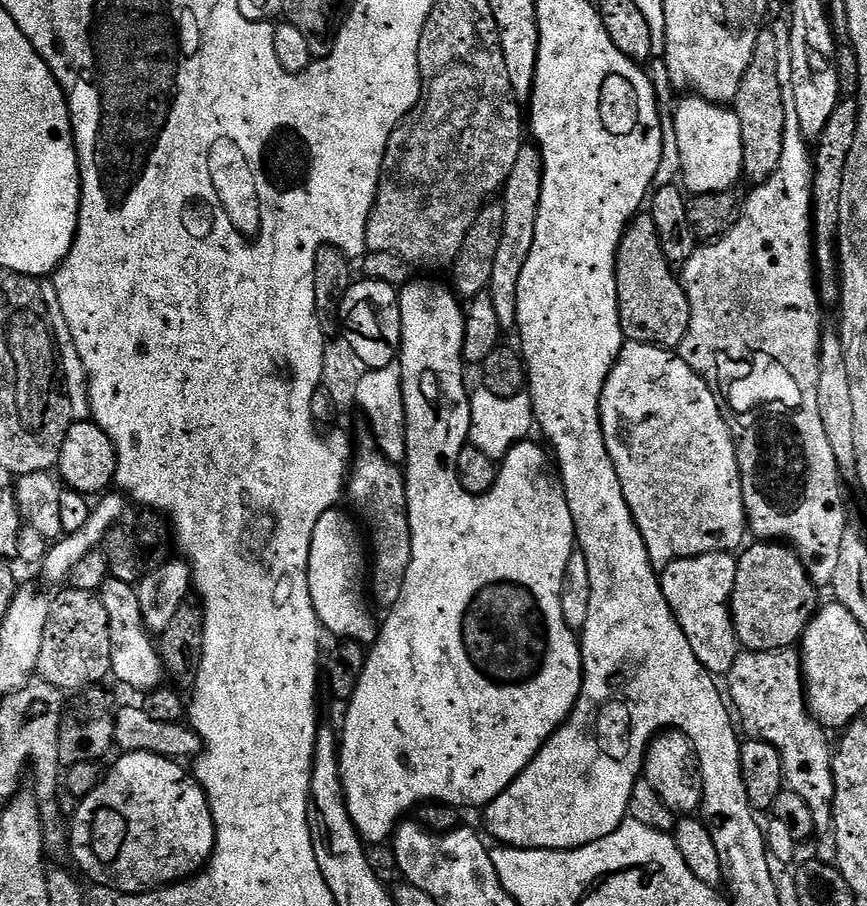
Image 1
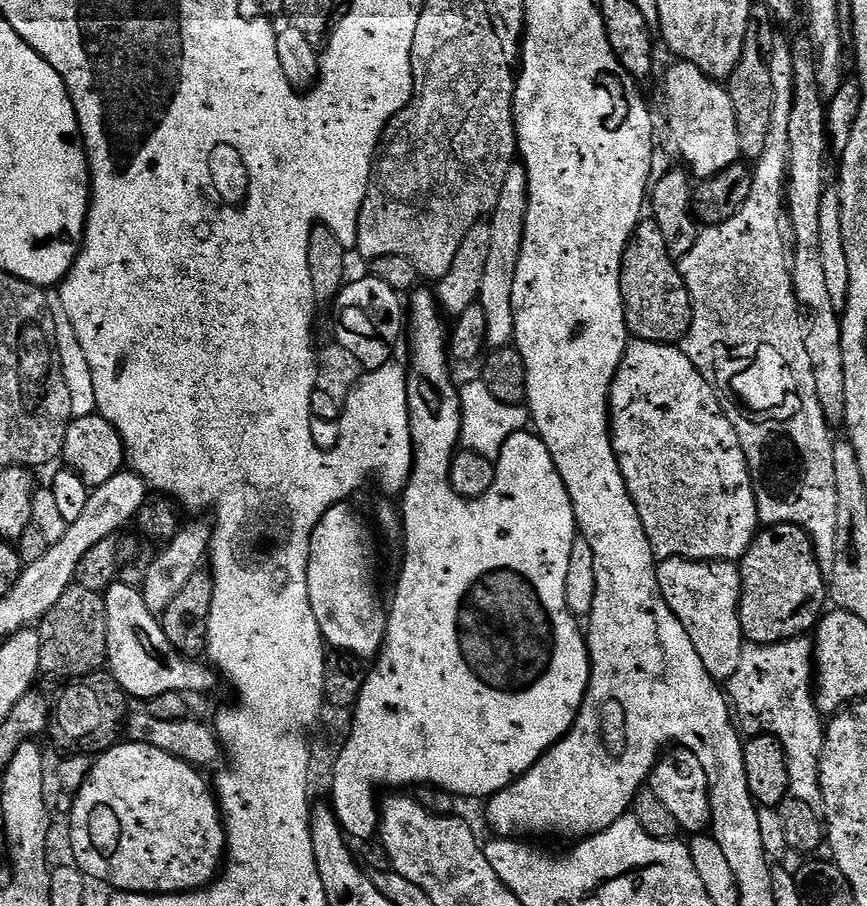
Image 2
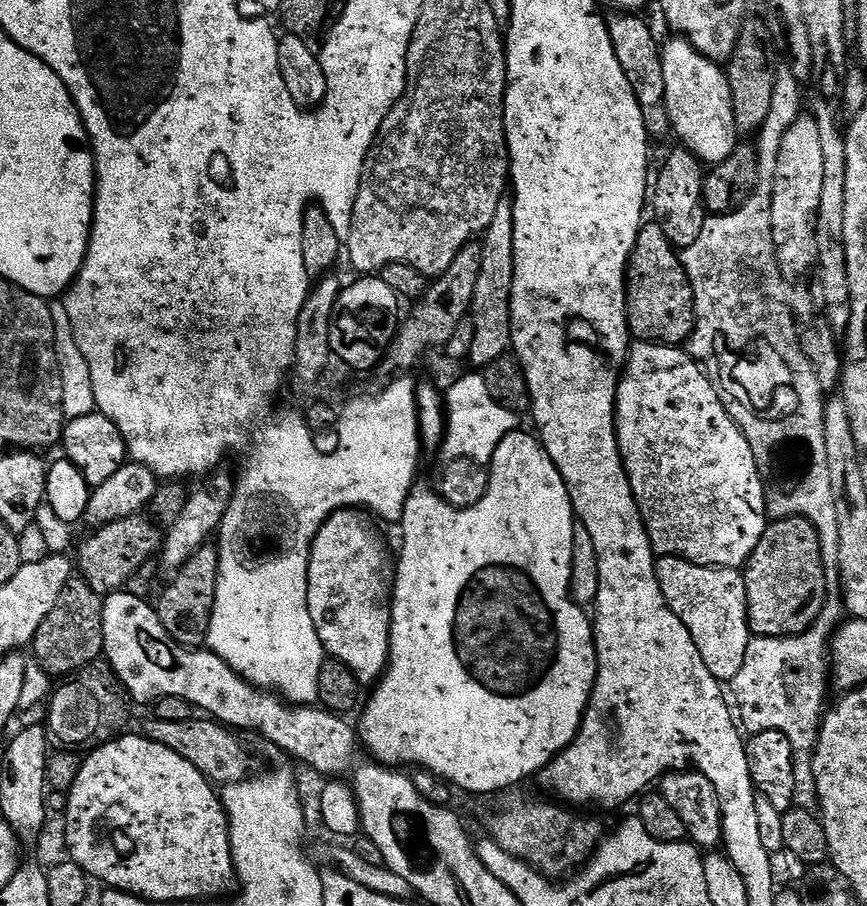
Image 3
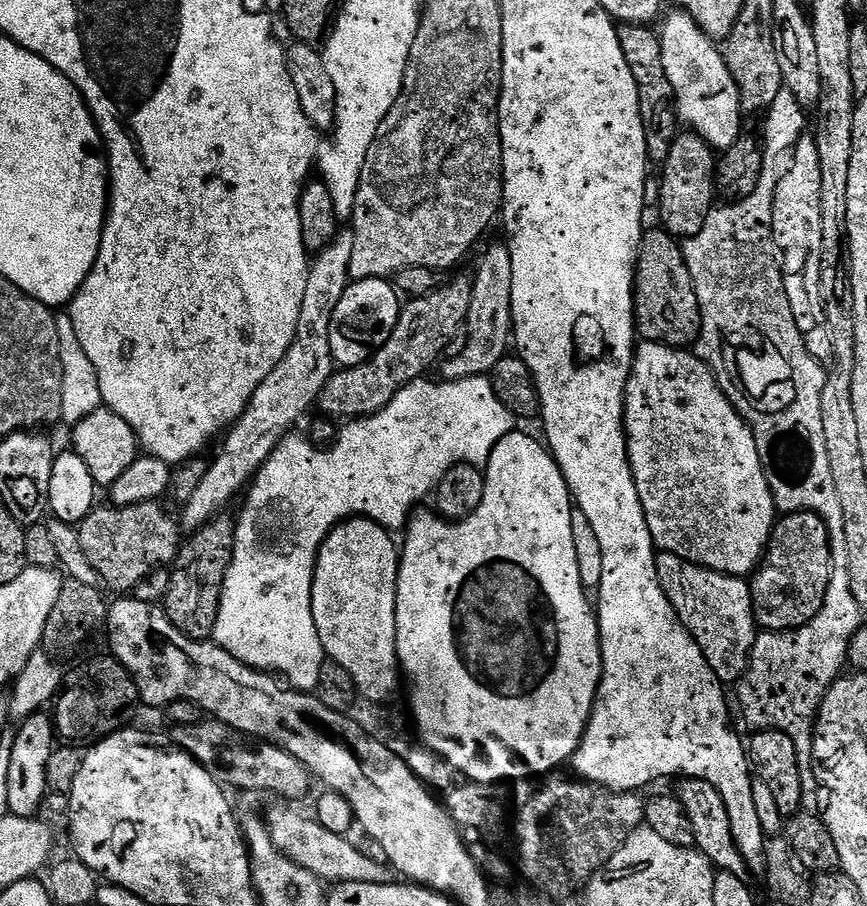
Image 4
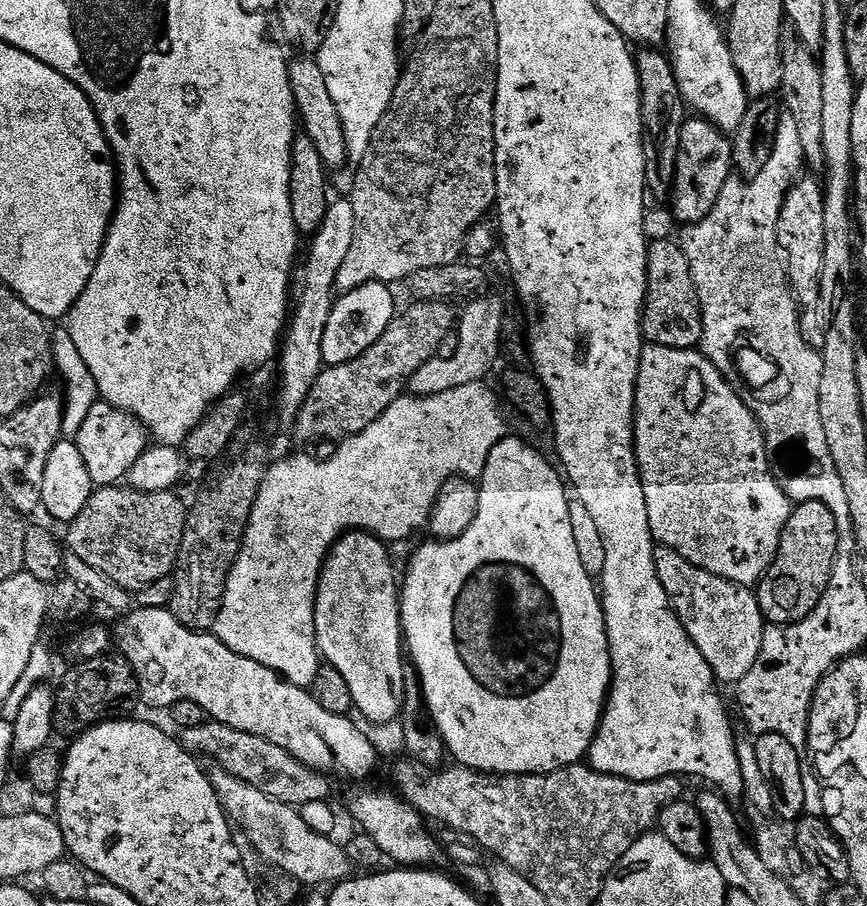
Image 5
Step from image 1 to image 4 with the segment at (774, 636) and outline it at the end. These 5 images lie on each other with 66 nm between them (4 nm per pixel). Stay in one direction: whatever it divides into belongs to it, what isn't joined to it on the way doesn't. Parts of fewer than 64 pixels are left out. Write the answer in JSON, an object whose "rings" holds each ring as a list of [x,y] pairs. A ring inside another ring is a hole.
{"rings":[[[792,510],[777,519],[764,559],[750,580],[752,609],[765,632],[786,632],[806,626],[829,603],[832,547],[826,522],[817,512]]]}

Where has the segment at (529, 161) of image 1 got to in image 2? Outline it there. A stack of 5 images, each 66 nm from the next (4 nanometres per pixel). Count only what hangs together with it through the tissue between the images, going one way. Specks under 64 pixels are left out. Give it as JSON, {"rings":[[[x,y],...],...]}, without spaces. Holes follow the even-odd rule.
{"rings":[[[514,166],[510,174],[506,174],[506,186],[498,198],[498,206],[490,217],[490,259],[486,262],[486,278],[482,278],[482,290],[478,301],[486,314],[487,347],[492,350],[507,348],[514,340],[514,278],[522,254],[527,209],[528,171],[522,166]]]}

